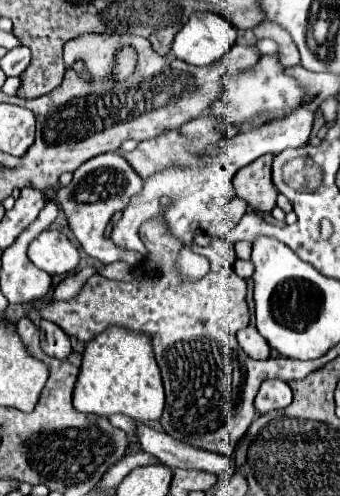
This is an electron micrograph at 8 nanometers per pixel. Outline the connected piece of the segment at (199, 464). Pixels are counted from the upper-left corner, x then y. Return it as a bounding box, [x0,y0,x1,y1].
[136,423,230,475]

